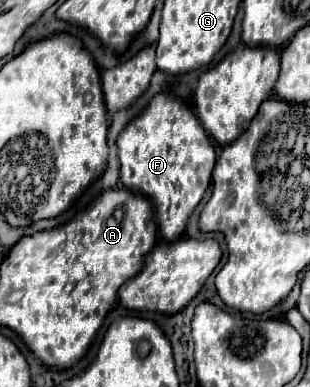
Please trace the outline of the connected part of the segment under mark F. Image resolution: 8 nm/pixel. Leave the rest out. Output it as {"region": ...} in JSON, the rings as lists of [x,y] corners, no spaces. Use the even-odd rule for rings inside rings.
{"region":[[[155,95],[147,109],[135,117],[119,135],[121,183],[125,189],[145,195],[157,215],[159,233],[165,241],[181,239],[189,215],[203,199],[215,165],[211,139],[199,125],[193,111],[171,95]]]}

